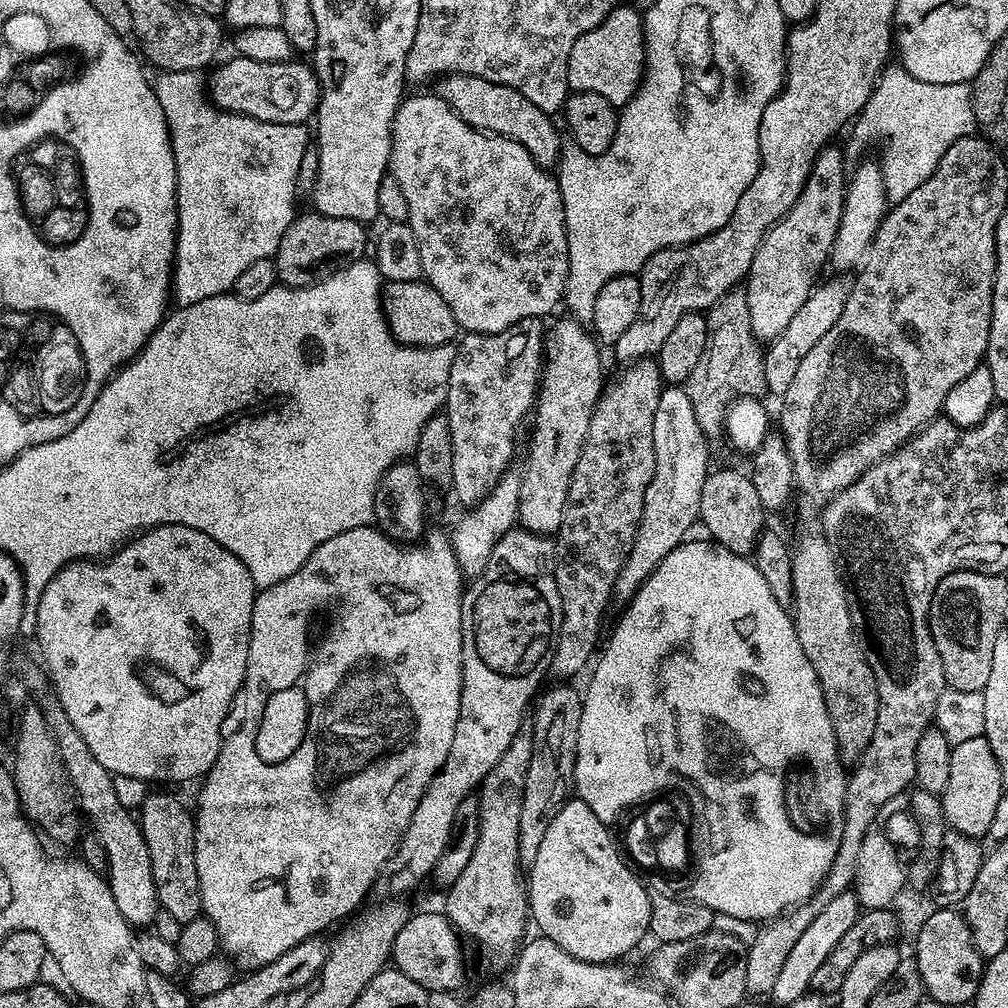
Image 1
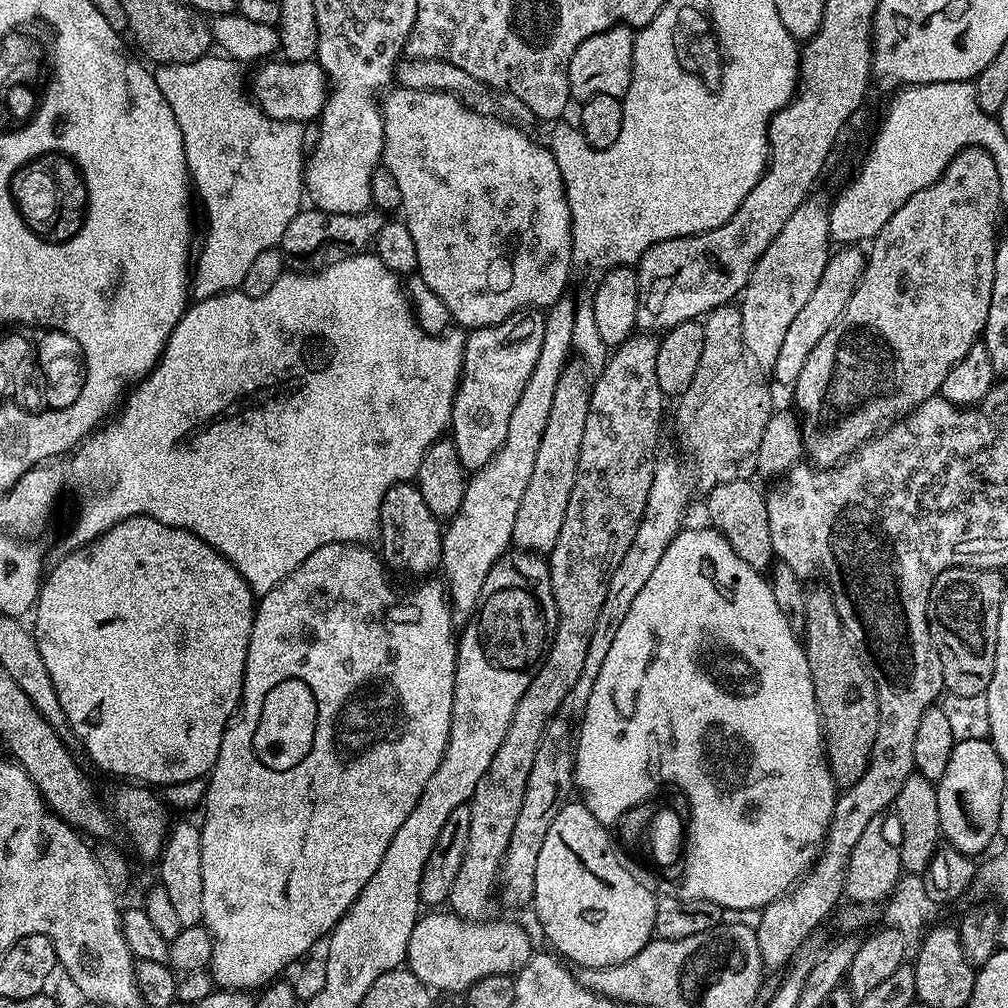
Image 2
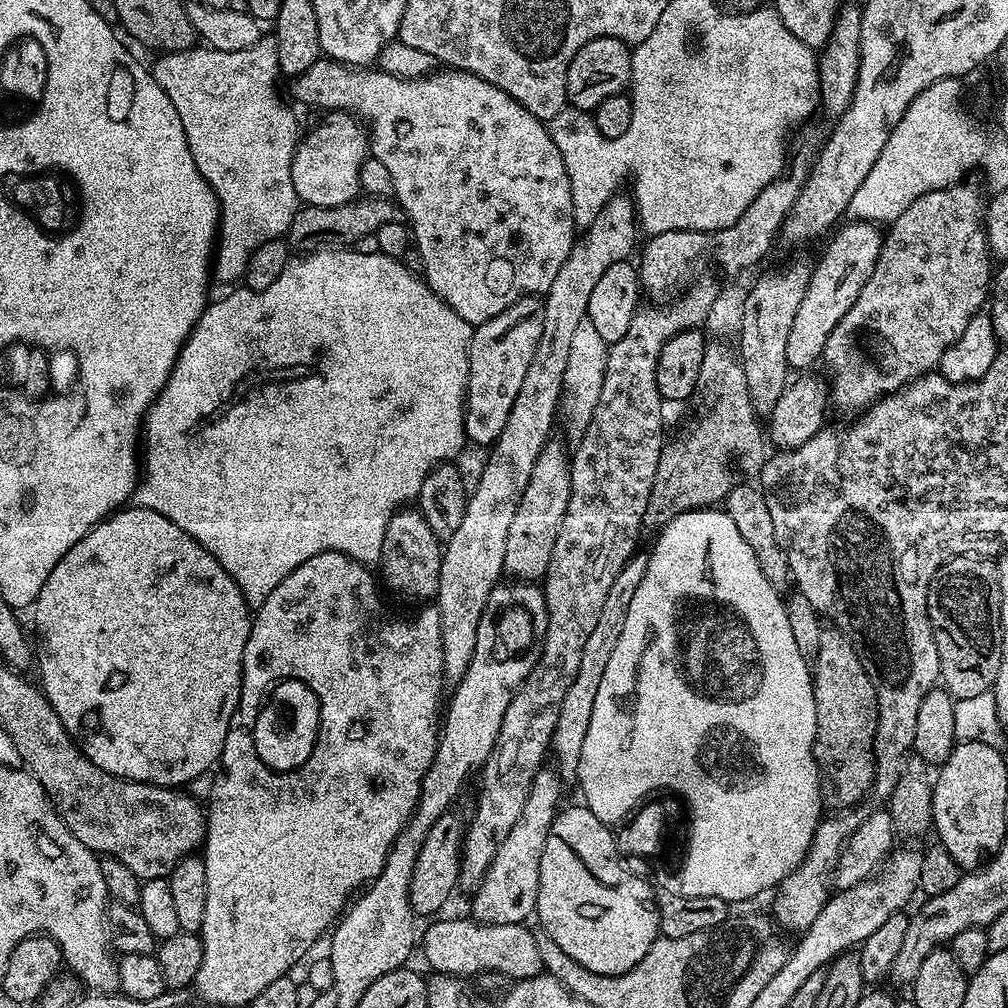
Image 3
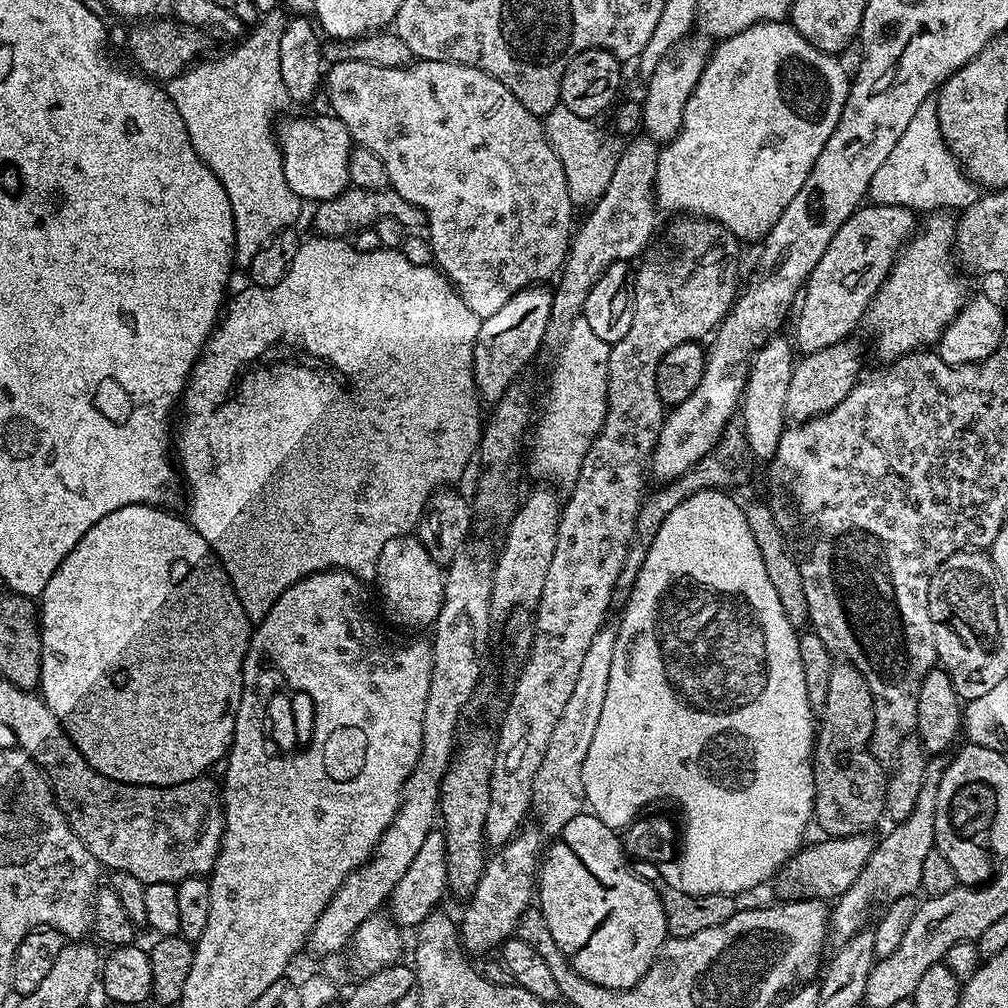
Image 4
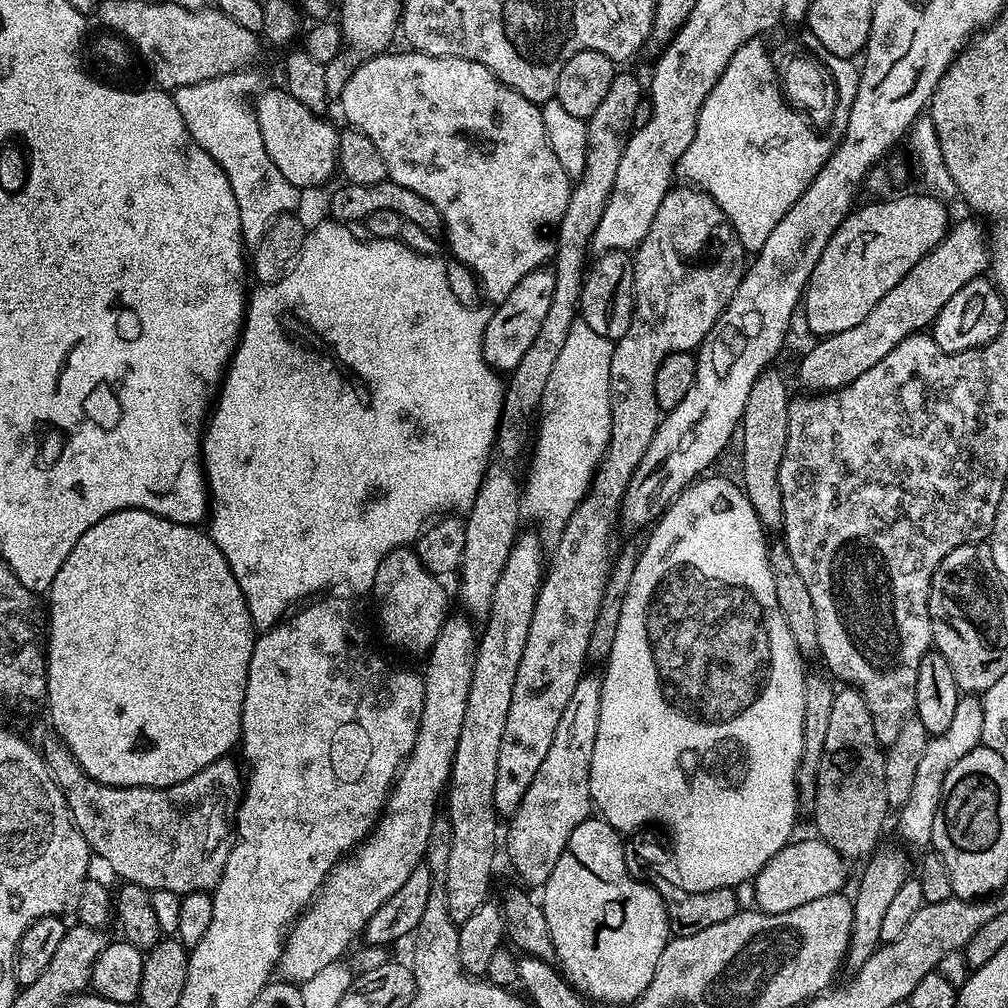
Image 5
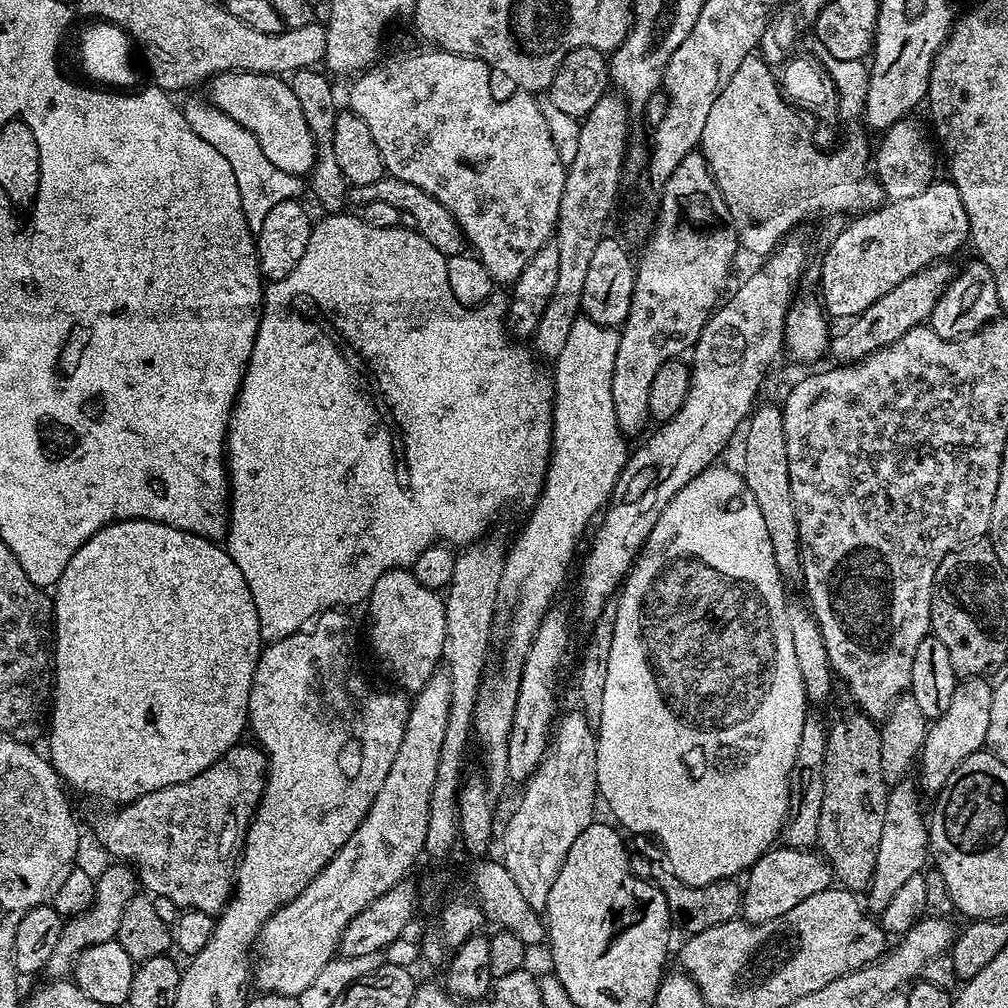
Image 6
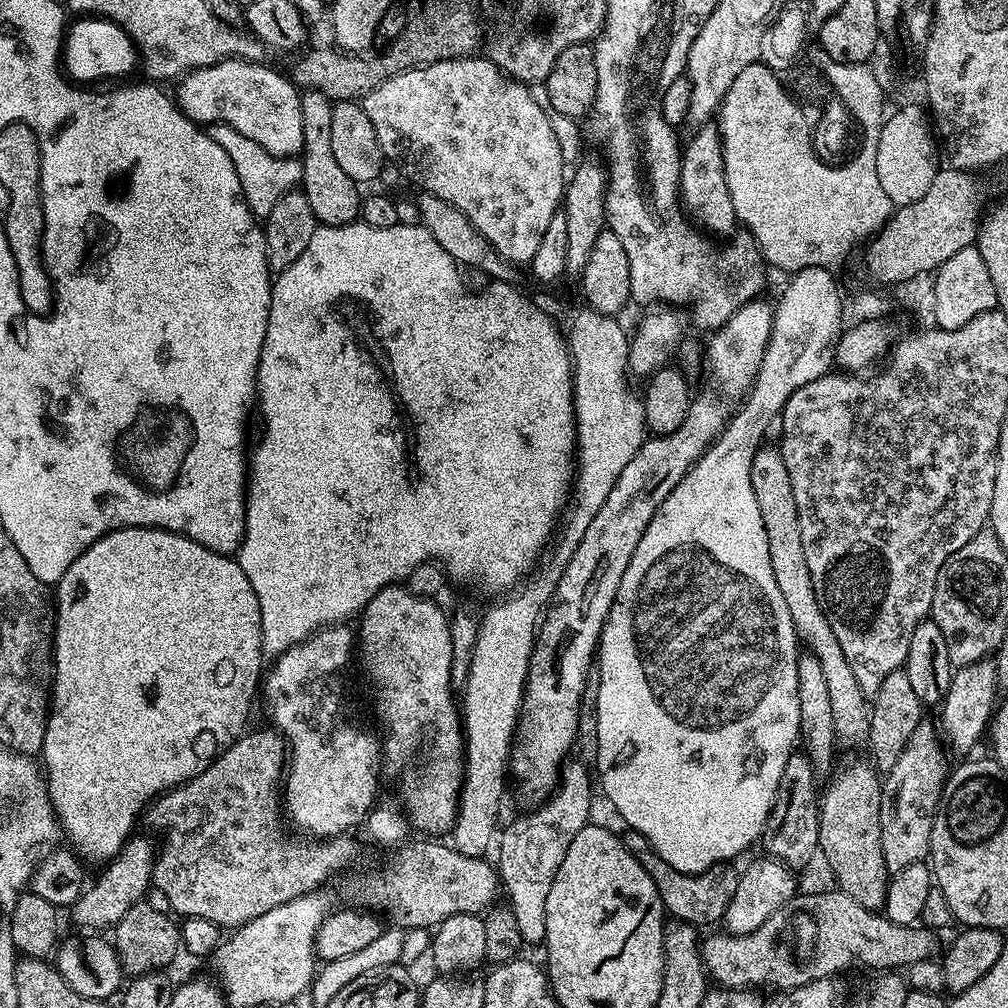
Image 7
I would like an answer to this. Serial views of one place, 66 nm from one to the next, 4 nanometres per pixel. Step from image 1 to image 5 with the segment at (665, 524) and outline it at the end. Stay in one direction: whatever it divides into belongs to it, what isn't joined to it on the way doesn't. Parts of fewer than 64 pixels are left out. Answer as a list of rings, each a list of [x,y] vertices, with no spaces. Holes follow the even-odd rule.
[[[599,675],[581,676],[578,686],[574,686],[574,694],[570,694],[570,702],[566,702],[558,730],[554,730],[554,742],[550,742],[546,759],[542,766],[538,766],[538,774],[534,774],[534,782],[530,782],[530,790],[526,790],[518,810],[510,817],[508,856],[525,885],[543,886],[548,881],[550,874],[554,874],[554,866],[558,866],[564,847],[570,842],[570,834],[574,834],[574,826],[593,815],[590,758],[598,734],[603,685]]]

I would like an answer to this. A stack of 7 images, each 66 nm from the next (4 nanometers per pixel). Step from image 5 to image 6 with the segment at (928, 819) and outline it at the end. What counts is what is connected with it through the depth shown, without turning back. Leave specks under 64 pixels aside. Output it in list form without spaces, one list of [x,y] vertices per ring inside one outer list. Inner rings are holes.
[[[984,678],[961,679],[954,690],[954,698],[950,698],[950,710],[946,710],[942,718],[929,723],[918,757],[918,784],[925,793],[939,794],[946,786],[950,774],[954,774],[954,770],[958,770],[958,766],[962,766],[970,754],[981,751],[987,745],[993,689],[993,685],[988,682]]]

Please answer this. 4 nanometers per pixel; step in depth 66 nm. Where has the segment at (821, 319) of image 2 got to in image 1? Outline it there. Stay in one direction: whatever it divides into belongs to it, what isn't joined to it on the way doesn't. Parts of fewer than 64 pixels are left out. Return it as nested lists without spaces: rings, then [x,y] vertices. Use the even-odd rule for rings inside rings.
[[[836,274],[833,280],[828,280],[825,284],[817,283],[806,302],[802,302],[798,314],[794,314],[794,319],[786,325],[786,330],[782,330],[782,334],[778,334],[778,338],[763,349],[767,391],[776,395],[776,398],[782,398],[786,390],[790,390],[790,381],[798,371],[802,358],[810,354],[814,342],[819,342],[826,335],[826,330],[838,322],[838,314],[842,314],[842,306],[846,306],[846,298],[852,289],[852,280],[843,280],[840,276],[843,275]]]

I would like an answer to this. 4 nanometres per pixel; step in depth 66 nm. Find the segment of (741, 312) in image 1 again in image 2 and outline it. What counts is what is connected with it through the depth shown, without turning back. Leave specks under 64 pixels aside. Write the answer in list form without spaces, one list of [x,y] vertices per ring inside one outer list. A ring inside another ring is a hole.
[[[731,304],[714,309],[707,313],[703,326],[706,340],[701,361],[689,389],[677,399],[676,420],[692,454],[695,485],[707,492],[723,483],[755,477],[763,431],[776,405],[771,390],[754,376],[744,348],[739,307]]]

